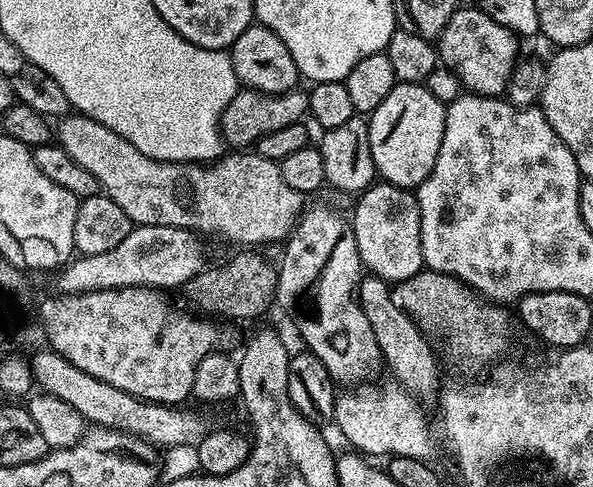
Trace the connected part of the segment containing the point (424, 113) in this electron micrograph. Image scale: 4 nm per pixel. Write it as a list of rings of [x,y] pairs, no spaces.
[[[397,83],[382,99],[382,103],[367,118],[370,131],[370,155],[374,155],[377,174],[387,184],[397,185],[403,189],[415,190],[430,175],[434,159],[438,159],[438,147],[442,147],[442,131],[446,127],[445,102],[439,101],[427,87],[427,84],[405,85]]]

